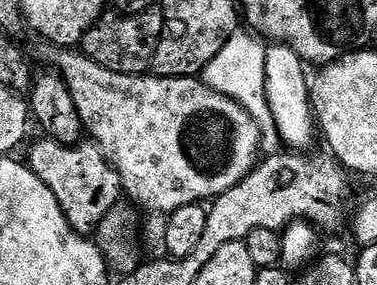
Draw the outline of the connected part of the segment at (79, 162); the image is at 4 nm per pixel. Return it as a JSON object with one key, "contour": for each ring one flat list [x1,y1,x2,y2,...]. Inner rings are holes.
{"contour":[[41,138,35,142,38,148,53,146,57,150,55,158,41,160,41,166,37,164,37,156,31,148,27,152,27,164,31,170,52,190,52,194,59,200,61,211,65,219,81,237,90,237,95,230,97,216,97,202,99,195,107,186,107,172,109,166,104,153,93,144,66,145,50,138]]}

